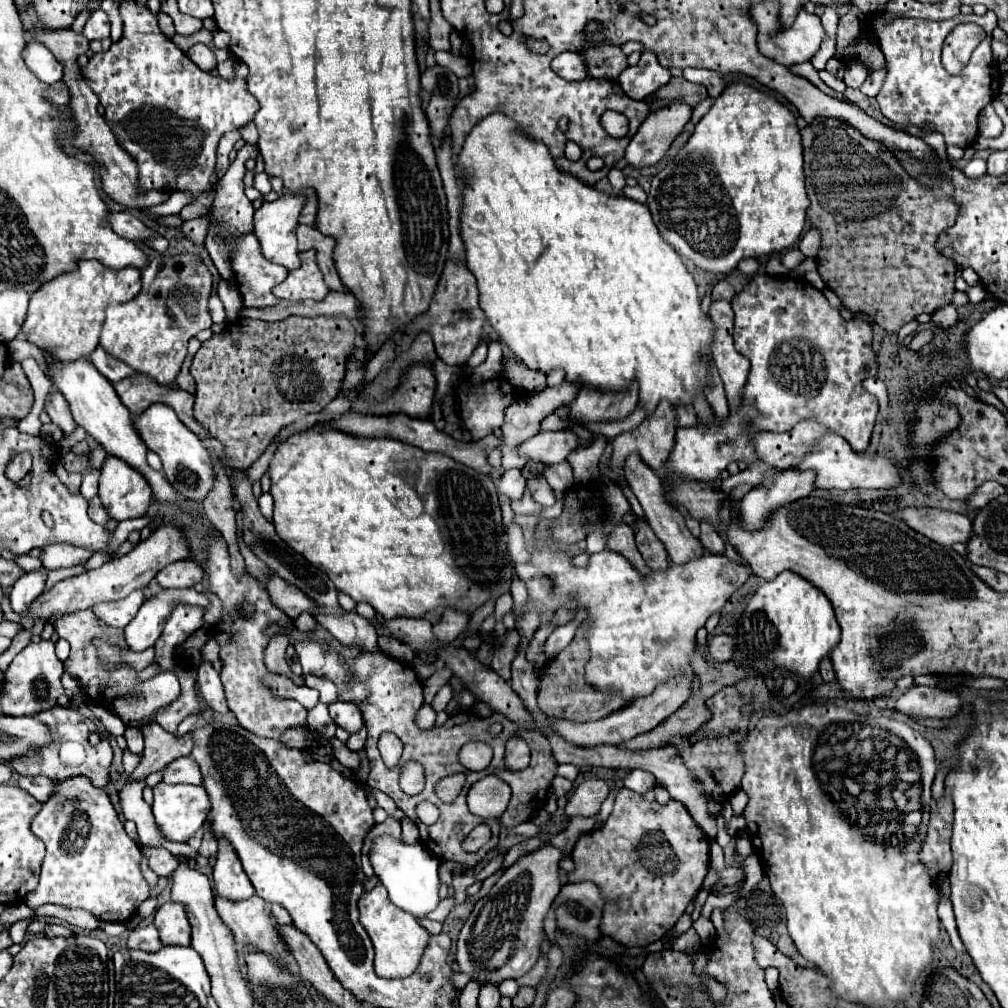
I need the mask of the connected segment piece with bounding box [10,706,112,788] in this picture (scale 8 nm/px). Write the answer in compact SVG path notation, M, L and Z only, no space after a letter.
M54 706L52 710L44 710L42 714L34 716L34 718L50 728L52 740L50 740L50 744L42 746L40 750L38 748L28 750L26 754L10 760L12 768L20 776L38 776L38 774L42 774L42 776L52 778L54 782L74 778L74 776L86 776L98 788L104 788L108 784L108 768L110 768L110 762L112 762L112 746L110 746L110 742L104 734L100 734L100 742L96 746L90 744L88 734L98 732L96 724L90 718L86 718L78 710L60 708L60 706Z

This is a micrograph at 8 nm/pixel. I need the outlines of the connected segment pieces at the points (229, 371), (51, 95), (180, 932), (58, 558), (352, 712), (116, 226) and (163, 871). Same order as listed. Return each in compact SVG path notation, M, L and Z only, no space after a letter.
M290 316L282 322L240 318L232 326L228 324L220 334L206 340L192 360L190 374L196 380L194 418L208 428L218 442L222 440L230 466L242 466L242 470L246 470L264 454L284 426L292 424L300 416L322 412L326 404L338 396L342 374L346 374L346 358L354 352L354 338L354 322L342 316Z
M60 80L60 82L52 84L52 86L48 86L46 100L52 102L54 106L66 106L68 104L68 88L66 88L66 84Z
M166 902L160 906L154 914L154 926L164 946L190 946L190 924L182 904Z
M48 544L46 548L42 548L40 562L48 570L58 570L66 566L84 564L90 556L92 556L90 550L84 550L72 544Z
M334 702L328 706L330 708L330 716L332 720L344 728L348 734L356 734L360 732L360 728L364 726L362 714L358 712L358 706L354 706L352 702Z
M110 212L110 228L118 236L132 240L132 242L144 242L146 238L156 234L154 230L146 228L144 222L130 212Z
M138 840L138 846L142 850L142 854L146 856L146 862L148 862L148 868L152 872L156 872L158 876L170 876L174 872L174 868L178 866L178 858L174 858L166 848L152 848L152 846L144 846L140 840Z

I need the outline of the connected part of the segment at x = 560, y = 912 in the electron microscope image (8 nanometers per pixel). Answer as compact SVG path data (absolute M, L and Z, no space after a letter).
M594 882L564 884L556 896L556 904L556 920L560 928L590 940L598 940L602 936L600 920L606 898L602 898Z

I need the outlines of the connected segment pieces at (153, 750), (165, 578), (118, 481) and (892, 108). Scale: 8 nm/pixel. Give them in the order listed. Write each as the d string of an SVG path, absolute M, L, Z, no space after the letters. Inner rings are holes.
M148 722L140 730L144 734L146 748L144 748L142 762L138 764L134 774L130 774L128 782L144 778L144 776L164 768L166 764L170 764L174 758L188 756L190 750L192 750L190 732L186 736L182 736L182 738L174 738L174 734L164 732L156 722Z
M180 560L168 564L164 570L158 572L156 582L162 588L192 588L194 584L202 582L204 570L192 560Z
M108 456L100 472L98 494L114 520L132 520L146 514L152 500L152 488L138 470L126 466L120 458Z
M986 12L984 16L976 14L958 14L950 20L916 20L916 18L898 18L892 22L882 22L874 18L874 32L878 36L878 44L886 56L886 78L880 94L876 96L882 114L894 126L924 126L924 120L932 126L934 132L944 136L944 142L950 146L970 146L978 136L978 114L984 106L988 106L998 96L1000 72L998 64L990 50L992 30L996 28L996 14ZM976 22L982 26L988 36L974 50L970 62L960 74L948 74L940 64L942 42L948 32L962 24Z

